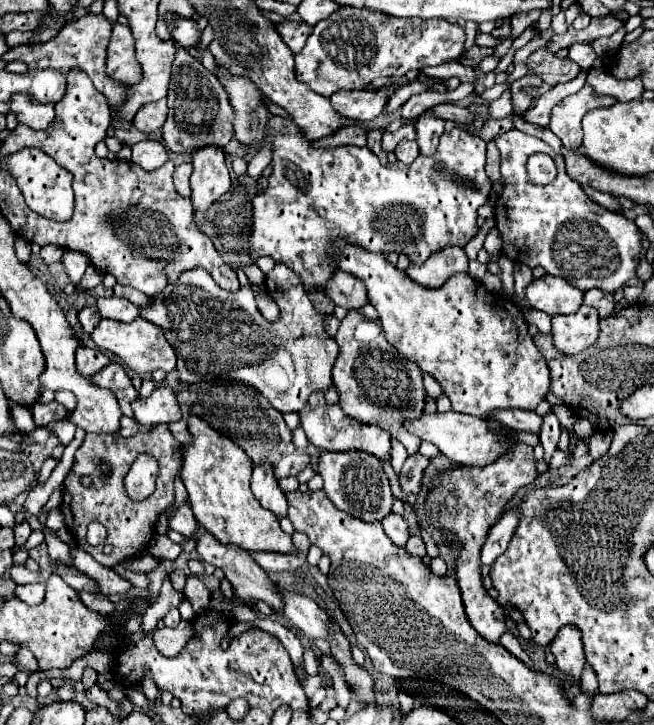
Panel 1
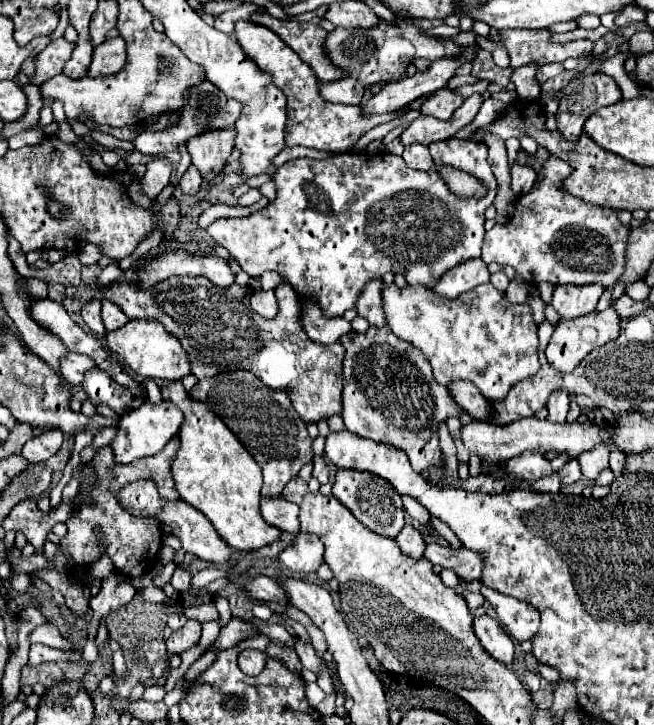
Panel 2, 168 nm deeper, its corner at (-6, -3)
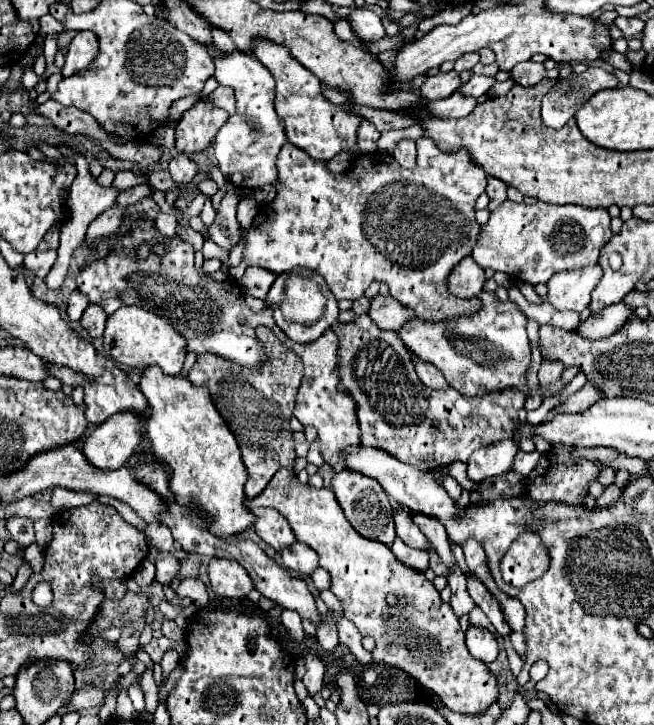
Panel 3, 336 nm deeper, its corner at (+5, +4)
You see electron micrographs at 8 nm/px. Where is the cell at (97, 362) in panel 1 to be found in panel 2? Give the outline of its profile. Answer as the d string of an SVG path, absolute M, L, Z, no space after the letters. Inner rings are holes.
M67 352L67 356L61 360L61 374L73 386L81 384L83 382L83 374L87 370L91 370L91 368L95 368L95 362L85 354Z

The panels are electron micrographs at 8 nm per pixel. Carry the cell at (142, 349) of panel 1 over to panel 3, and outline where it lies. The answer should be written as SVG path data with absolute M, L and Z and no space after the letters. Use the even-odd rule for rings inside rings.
M120 307L106 321L104 349L118 363L128 367L146 367L156 363L164 375L180 375L186 359L186 339L170 325L168 319L142 307Z

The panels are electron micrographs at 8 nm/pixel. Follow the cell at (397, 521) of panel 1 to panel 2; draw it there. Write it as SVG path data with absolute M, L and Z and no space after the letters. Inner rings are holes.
M405 524L403 530L399 532L399 536L395 538L401 552L405 556L411 556L411 558L423 558L423 548L425 548L425 540L421 536L421 532L411 526L411 524Z

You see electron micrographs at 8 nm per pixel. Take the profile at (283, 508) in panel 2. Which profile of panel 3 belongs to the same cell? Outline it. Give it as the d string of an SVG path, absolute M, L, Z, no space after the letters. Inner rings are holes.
M260 507L260 509L252 509L252 513L256 515L256 521L254 521L256 535L264 539L270 547L274 547L276 551L282 551L296 541L290 525L284 523L284 517L280 517L276 509Z

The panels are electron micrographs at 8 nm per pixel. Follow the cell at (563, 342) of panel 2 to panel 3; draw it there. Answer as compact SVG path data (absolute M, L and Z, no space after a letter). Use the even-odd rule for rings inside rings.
M618 301L614 305L608 305L606 309L602 309L596 315L590 315L580 327L578 333L582 333L582 337L588 339L600 339L600 337L610 337L612 333L616 333L628 319L632 319L634 309L630 305L626 305L624 301Z

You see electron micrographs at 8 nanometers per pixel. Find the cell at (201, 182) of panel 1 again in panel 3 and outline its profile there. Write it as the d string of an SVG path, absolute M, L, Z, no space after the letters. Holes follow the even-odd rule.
M196 101L180 119L176 127L176 149L180 153L204 151L216 137L218 129L228 119L224 109L218 109L212 101Z

